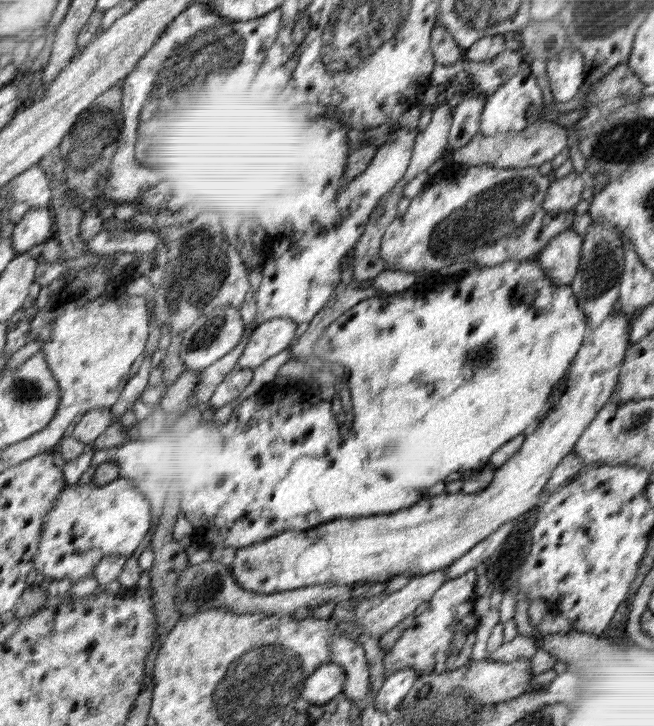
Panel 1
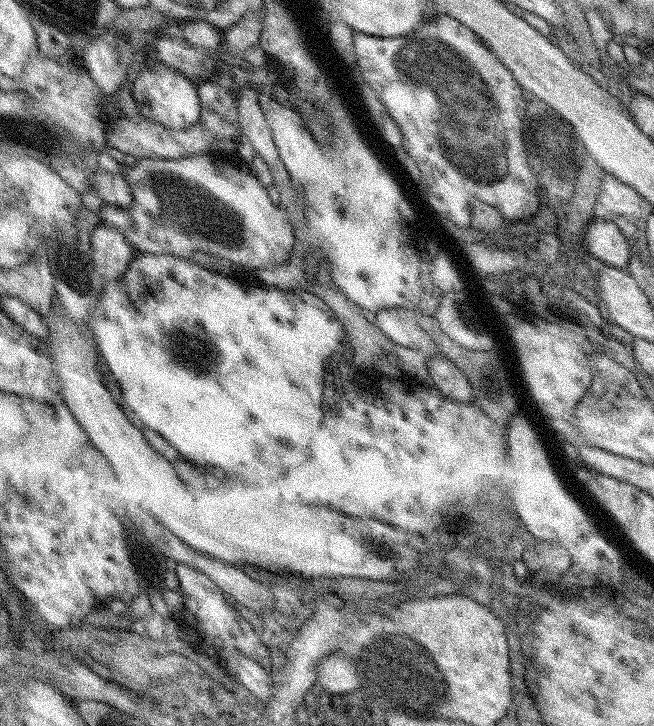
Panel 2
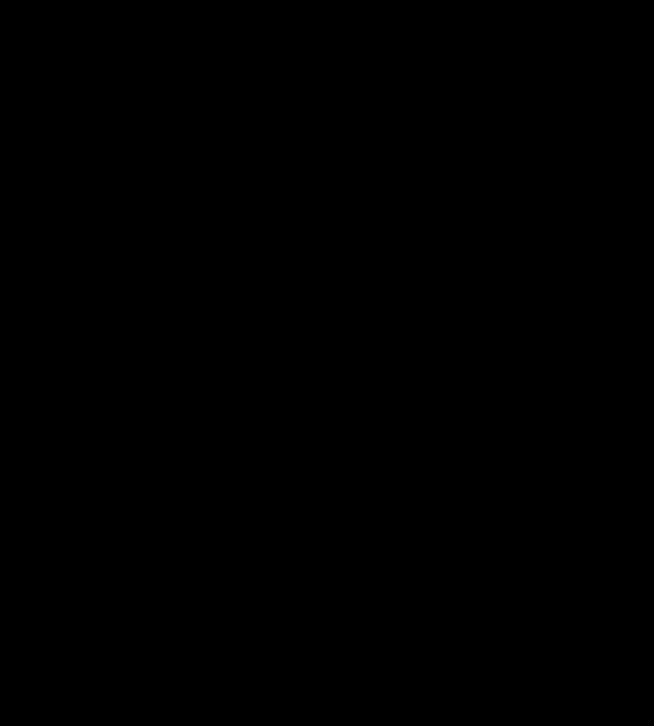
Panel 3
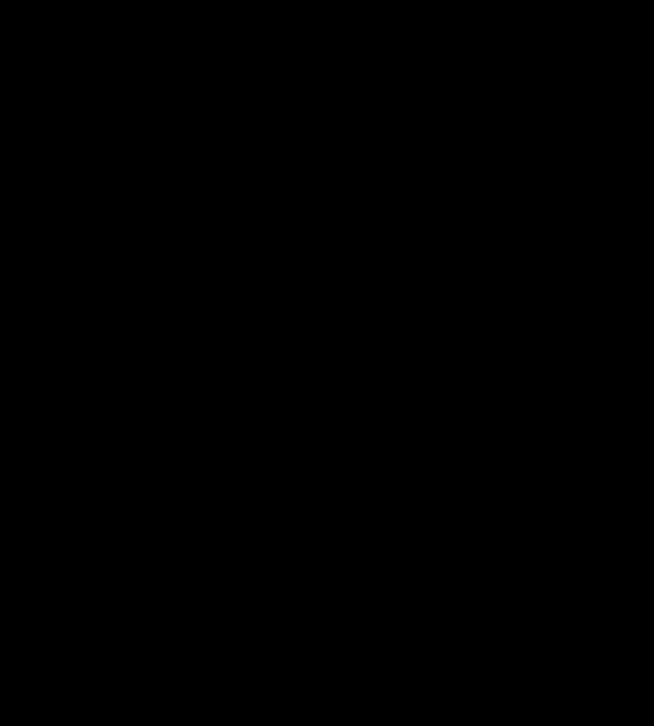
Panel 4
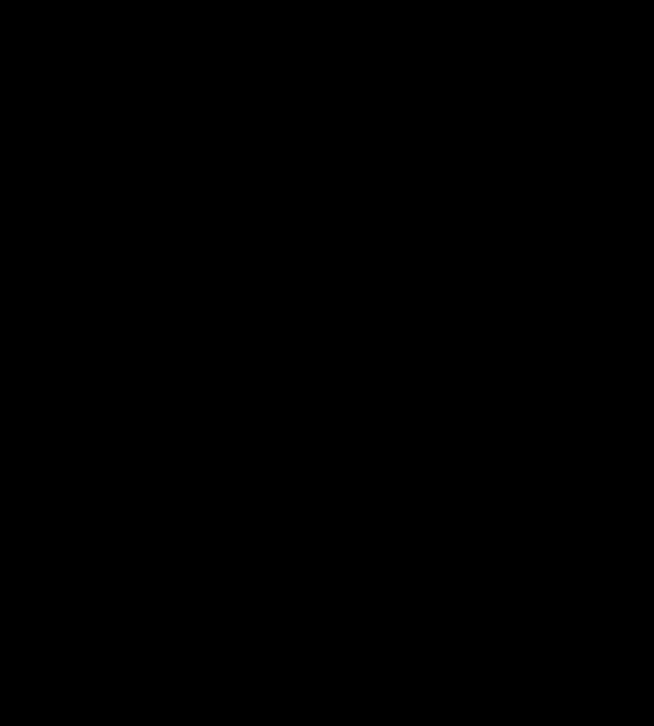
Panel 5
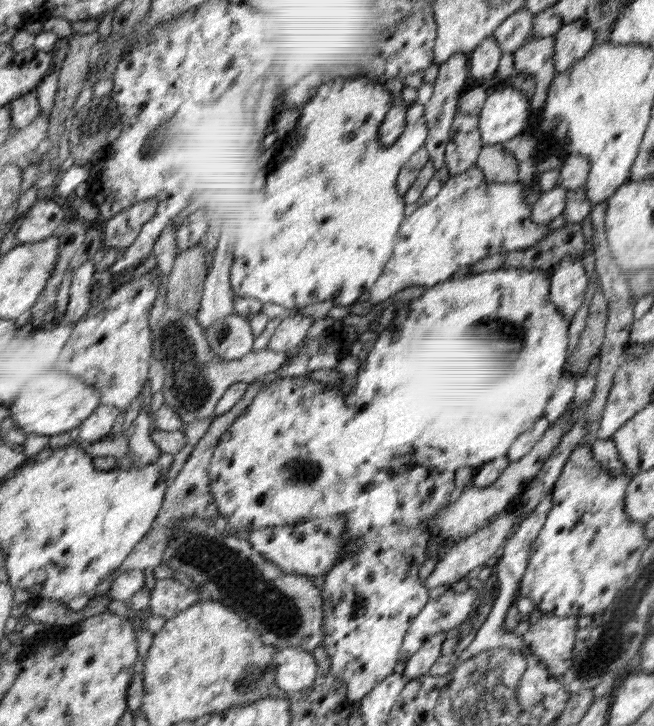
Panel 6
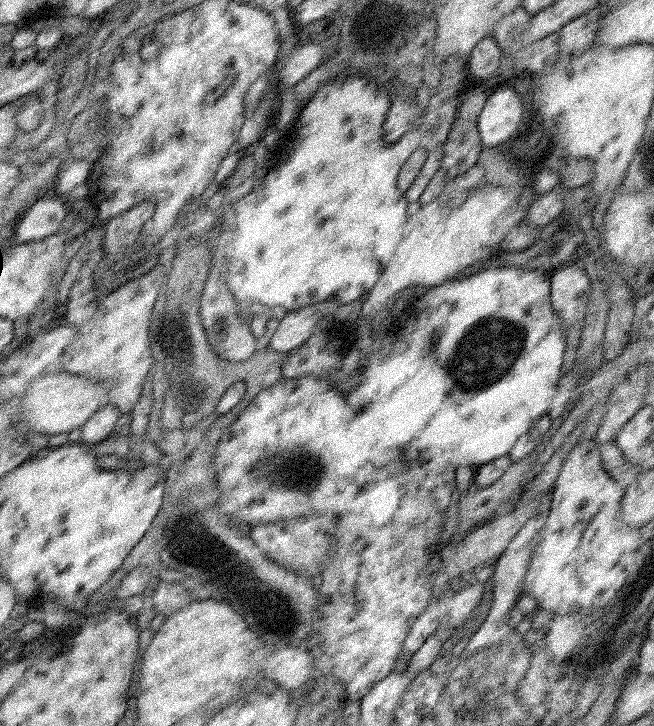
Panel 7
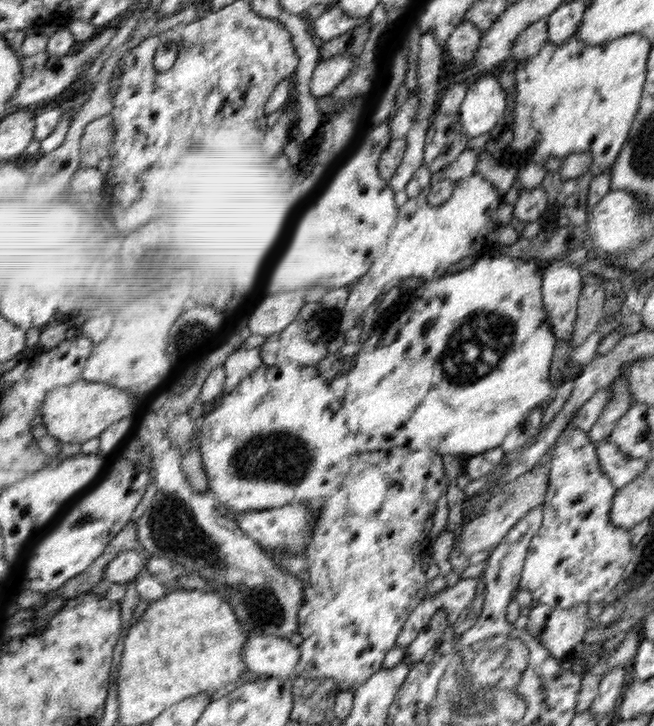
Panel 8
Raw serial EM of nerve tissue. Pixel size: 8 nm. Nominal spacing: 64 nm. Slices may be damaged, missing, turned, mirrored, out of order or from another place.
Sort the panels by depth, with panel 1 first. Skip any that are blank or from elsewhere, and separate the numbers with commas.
1, 2, 6, 7, 8

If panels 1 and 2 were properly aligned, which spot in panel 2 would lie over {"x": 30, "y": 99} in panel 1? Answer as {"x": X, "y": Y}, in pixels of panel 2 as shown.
{"x": 621, "y": 107}

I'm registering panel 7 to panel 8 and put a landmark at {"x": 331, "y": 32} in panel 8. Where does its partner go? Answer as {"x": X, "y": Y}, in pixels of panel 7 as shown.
{"x": 310, "y": 17}

